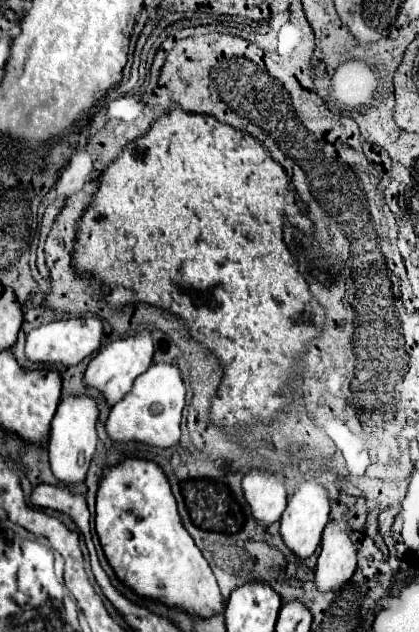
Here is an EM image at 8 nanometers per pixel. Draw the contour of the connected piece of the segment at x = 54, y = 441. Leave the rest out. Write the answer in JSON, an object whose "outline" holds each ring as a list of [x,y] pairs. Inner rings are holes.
{"outline":[[[69,395],[61,399],[57,413],[51,421],[51,435],[49,435],[51,471],[59,481],[67,481],[67,485],[73,485],[85,479],[85,473],[89,469],[97,445],[97,431],[95,431],[97,419],[99,419],[99,401],[95,397]]]}

